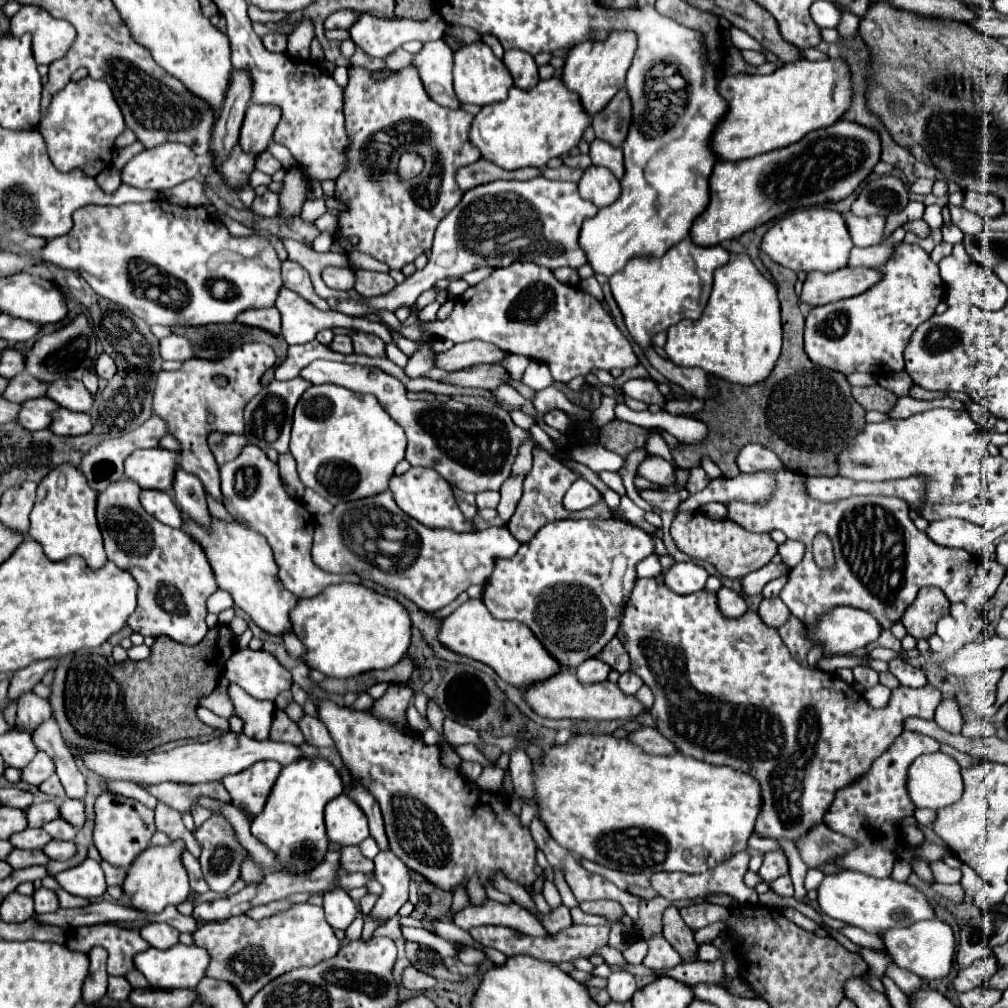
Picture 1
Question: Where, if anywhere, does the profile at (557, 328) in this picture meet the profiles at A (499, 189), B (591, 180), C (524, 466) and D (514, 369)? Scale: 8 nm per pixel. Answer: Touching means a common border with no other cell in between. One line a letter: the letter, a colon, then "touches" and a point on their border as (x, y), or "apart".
A: touches (526, 261)
B: apart
C: apart
D: touches (520, 354)

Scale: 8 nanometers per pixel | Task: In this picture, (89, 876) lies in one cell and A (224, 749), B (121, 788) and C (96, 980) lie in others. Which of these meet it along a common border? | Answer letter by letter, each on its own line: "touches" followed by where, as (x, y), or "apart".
A: apart
B: apart
C: apart

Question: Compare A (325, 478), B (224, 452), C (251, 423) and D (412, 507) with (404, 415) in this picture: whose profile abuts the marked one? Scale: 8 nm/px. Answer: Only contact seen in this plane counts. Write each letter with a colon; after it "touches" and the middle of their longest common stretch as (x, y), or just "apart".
A: touches (378, 403)
B: apart
C: touches (306, 379)
D: touches (438, 473)

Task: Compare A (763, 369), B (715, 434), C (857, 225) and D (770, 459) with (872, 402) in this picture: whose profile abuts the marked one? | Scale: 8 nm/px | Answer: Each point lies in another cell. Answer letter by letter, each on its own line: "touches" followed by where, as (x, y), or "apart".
A: apart
B: touches (856, 400)
C: apart
D: apart

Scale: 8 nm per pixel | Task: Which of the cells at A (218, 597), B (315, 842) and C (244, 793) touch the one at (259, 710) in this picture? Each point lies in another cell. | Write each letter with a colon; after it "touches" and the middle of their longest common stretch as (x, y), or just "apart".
A: apart
B: apart
C: apart

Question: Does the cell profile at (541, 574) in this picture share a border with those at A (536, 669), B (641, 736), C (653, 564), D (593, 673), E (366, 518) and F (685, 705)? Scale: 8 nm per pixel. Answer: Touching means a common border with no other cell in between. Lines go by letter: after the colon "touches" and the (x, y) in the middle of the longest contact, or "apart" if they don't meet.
A: touches (527, 628)
B: apart
C: touches (641, 561)
D: touches (584, 661)
E: touches (497, 560)
F: touches (626, 606)

